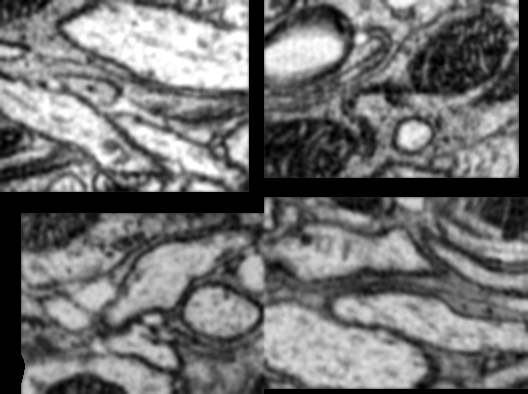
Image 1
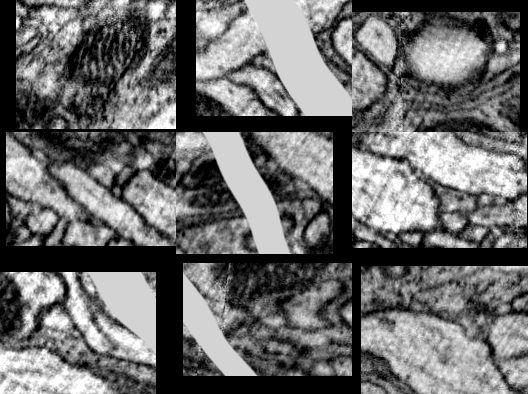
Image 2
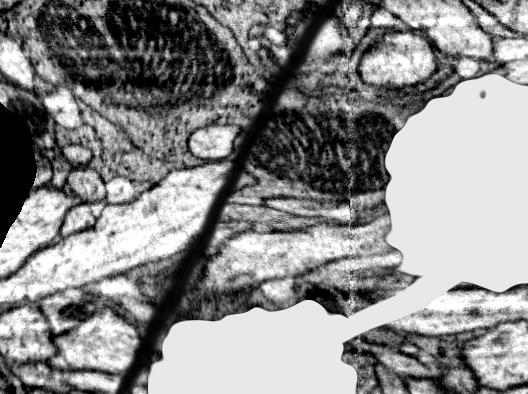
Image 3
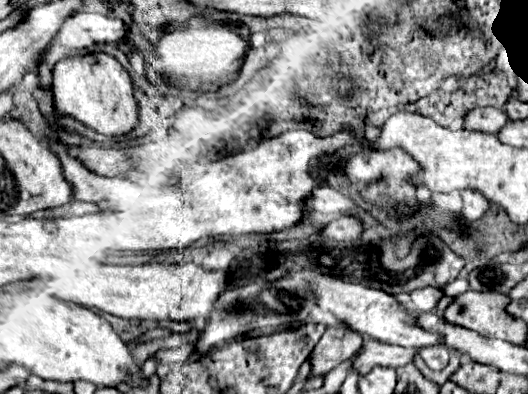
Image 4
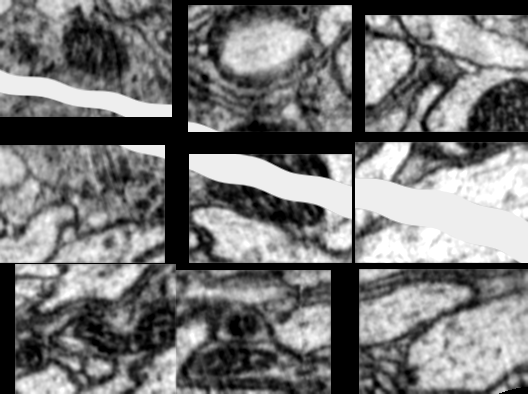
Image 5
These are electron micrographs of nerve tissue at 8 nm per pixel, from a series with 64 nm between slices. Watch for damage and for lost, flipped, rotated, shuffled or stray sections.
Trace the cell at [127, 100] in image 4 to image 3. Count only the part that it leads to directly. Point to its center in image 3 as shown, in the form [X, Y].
[400, 61]

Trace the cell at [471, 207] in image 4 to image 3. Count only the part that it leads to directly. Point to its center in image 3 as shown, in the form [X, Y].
[79, 219]

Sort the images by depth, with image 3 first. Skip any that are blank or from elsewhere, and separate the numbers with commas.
3, 1, 2, 5, 4

